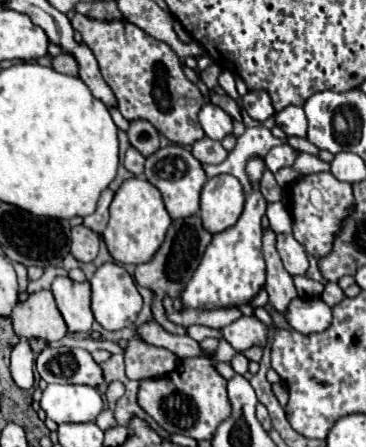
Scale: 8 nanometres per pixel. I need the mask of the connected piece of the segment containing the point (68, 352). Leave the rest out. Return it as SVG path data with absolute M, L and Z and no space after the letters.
M46 348L36 358L36 370L46 382L86 384L98 388L104 384L104 372L92 354L82 348Z

